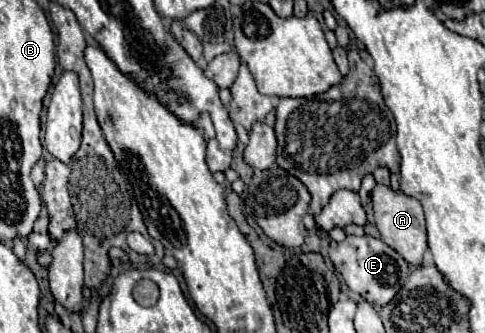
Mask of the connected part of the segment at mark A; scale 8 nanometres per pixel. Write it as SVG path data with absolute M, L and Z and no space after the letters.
M377 185L371 193L373 213L375 213L375 225L381 233L381 241L385 241L389 247L393 247L409 265L419 267L423 261L423 253L427 251L427 233L425 233L425 213L417 199L407 197L403 193L395 193L391 187Z

